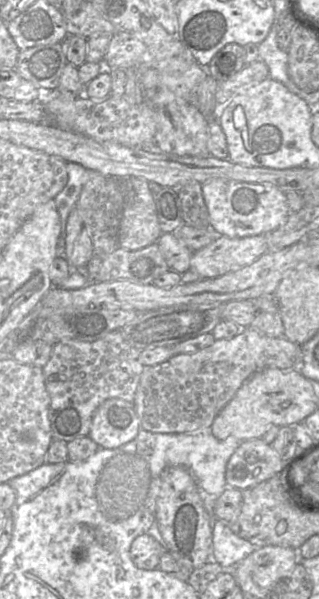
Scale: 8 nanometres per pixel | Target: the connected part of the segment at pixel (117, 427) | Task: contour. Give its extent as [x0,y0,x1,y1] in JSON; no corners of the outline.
[88,398,140,449]

